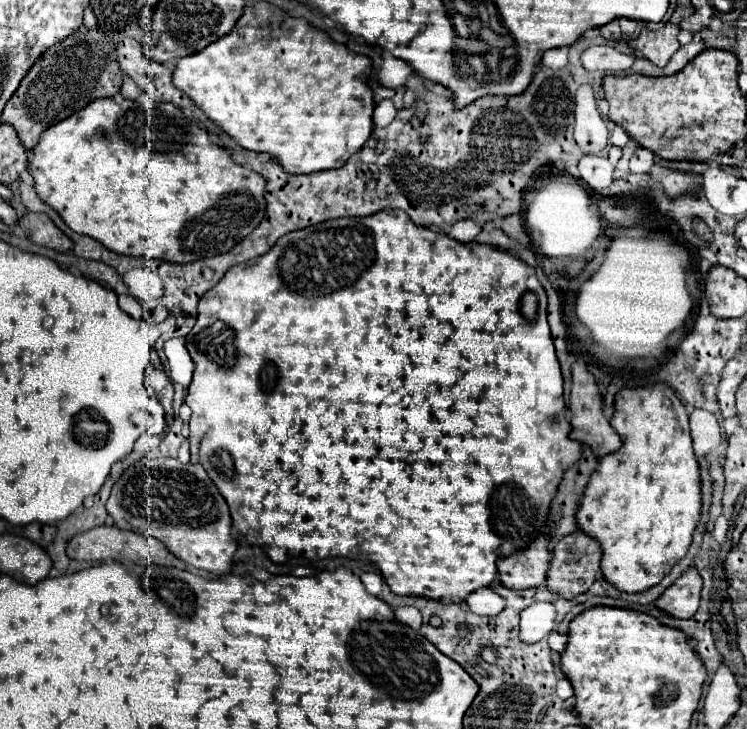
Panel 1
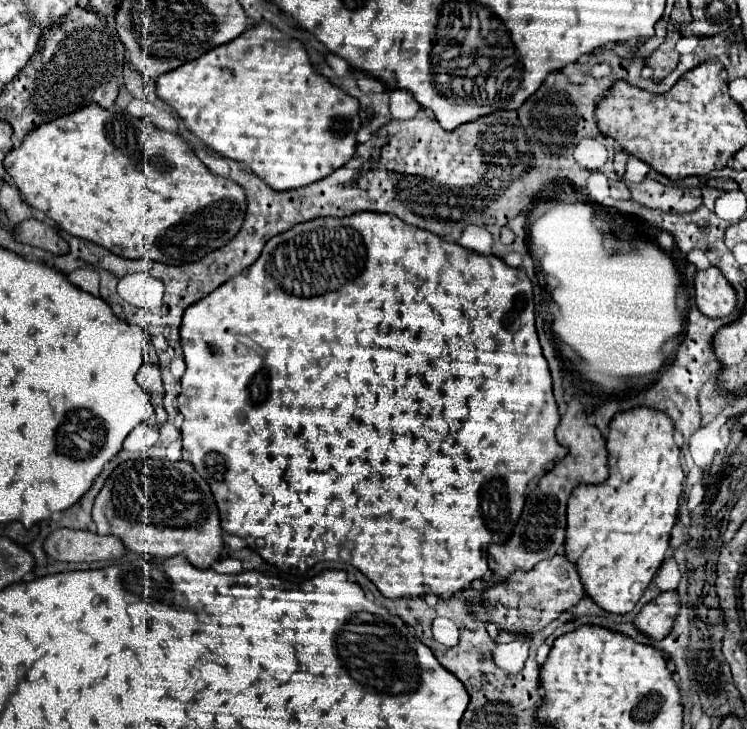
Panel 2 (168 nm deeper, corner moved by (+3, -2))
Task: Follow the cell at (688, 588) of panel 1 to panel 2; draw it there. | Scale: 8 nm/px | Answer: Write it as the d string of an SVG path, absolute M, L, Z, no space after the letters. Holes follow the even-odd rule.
M676 591L660 593L654 601L642 607L642 611L634 619L634 627L640 633L644 633L648 639L660 641L670 633L678 609L680 609L680 603L678 603Z

